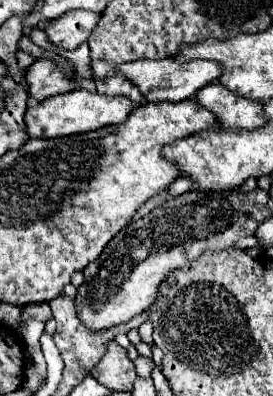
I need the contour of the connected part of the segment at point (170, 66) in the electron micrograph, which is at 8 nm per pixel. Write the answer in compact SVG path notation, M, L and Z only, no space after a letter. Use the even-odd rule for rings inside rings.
M174 58L164 60L136 60L120 66L122 74L126 74L144 94L148 102L184 102L196 96L200 88L220 78L220 64L212 60L190 60L190 62L178 62Z

